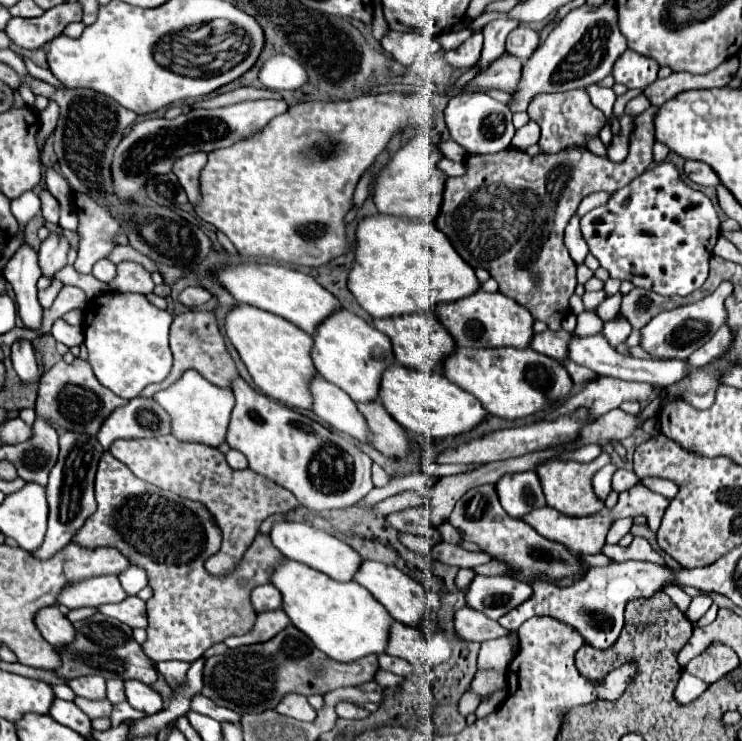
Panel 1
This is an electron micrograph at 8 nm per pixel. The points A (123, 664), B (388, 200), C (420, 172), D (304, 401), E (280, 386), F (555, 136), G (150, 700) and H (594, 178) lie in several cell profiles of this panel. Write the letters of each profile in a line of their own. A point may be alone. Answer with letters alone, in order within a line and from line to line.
A
B C
D E
F
G
H

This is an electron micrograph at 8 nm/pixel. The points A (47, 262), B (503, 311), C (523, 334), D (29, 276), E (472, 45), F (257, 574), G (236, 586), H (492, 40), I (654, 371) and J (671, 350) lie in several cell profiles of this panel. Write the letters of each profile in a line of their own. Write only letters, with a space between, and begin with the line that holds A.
A
B C
D
E
F G
H
I
J

